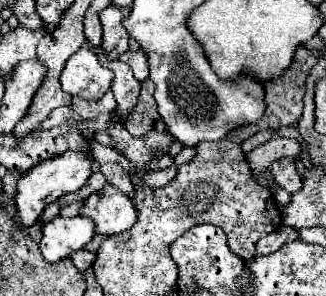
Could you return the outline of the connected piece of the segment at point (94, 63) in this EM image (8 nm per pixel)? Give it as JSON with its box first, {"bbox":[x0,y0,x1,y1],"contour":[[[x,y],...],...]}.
{"bbox":[60,45,114,101],"contour":[[[82,45],[66,63],[60,85],[68,95],[78,95],[88,101],[98,101],[110,89],[114,73],[102,67],[90,45]]]}

